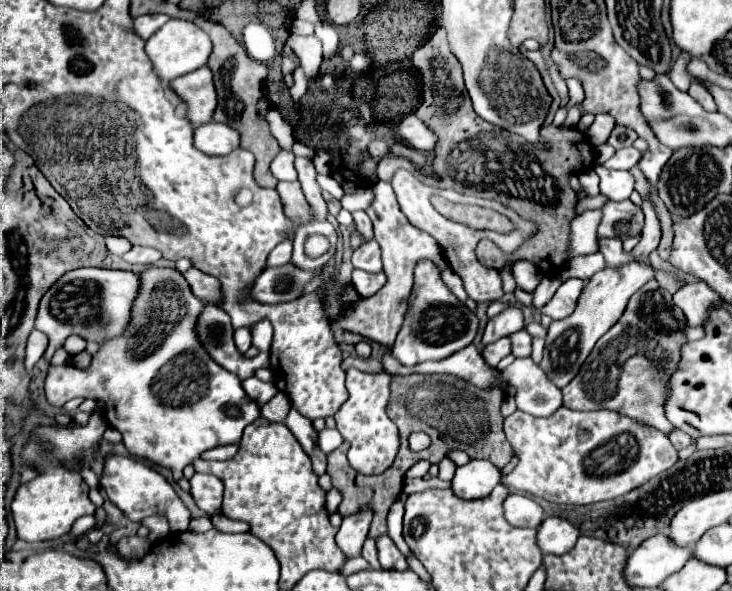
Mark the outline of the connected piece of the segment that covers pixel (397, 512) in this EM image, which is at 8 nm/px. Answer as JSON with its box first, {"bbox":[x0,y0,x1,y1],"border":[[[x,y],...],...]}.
{"bbox":[388,492,410,556],"border":[[[400,492],[396,496],[396,500],[392,502],[390,506],[390,512],[388,512],[388,534],[396,540],[396,546],[400,548],[400,552],[404,556],[410,554],[410,548],[404,544],[404,538],[402,538],[402,516],[404,516],[404,502],[406,502],[406,494]]]}

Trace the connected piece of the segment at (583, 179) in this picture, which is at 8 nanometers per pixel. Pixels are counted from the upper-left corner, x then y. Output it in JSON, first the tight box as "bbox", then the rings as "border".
{"bbox":[578,170,600,196],"border":[[[594,170],[580,172],[580,174],[578,174],[578,178],[580,178],[580,184],[582,184],[582,188],[584,188],[586,196],[596,196],[596,194],[600,192],[600,188],[598,188],[598,176],[596,176],[596,172],[594,172]]]}

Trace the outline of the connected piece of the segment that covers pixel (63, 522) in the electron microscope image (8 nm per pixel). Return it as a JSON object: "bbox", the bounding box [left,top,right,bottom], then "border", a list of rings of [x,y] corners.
{"bbox":[12,412,106,542],"border":[[[92,412],[90,422],[86,426],[72,428],[38,428],[30,442],[26,444],[22,456],[26,462],[36,466],[42,474],[32,482],[26,482],[18,488],[12,500],[12,518],[16,524],[16,534],[24,542],[44,542],[54,540],[70,532],[72,524],[86,514],[94,514],[96,506],[88,498],[88,486],[80,478],[80,474],[66,470],[62,460],[82,462],[82,458],[96,448],[96,442],[106,430],[106,422],[98,412]]]}

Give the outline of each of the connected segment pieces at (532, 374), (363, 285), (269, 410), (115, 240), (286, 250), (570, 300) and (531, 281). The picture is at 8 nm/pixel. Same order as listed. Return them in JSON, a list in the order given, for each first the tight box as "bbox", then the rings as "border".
[{"bbox":[500,358,562,416],"border":[[[516,358],[500,374],[518,390],[516,404],[522,412],[532,416],[552,416],[562,406],[562,392],[546,380],[546,374],[532,362],[532,358]]]},{"bbox":[352,270,387,297],"border":[[[354,270],[352,272],[352,286],[360,296],[370,297],[384,286],[387,277],[384,272],[368,273],[364,270]]]},{"bbox":[262,392,290,422],"border":[[[278,392],[272,400],[268,400],[262,406],[262,416],[270,422],[284,422],[288,412],[290,412],[290,400],[286,400],[282,392]]]},{"bbox":[106,236,132,256],"border":[[[106,236],[106,246],[116,256],[124,256],[132,248],[132,244],[126,238],[120,238],[120,236]]]},{"bbox":[268,238,292,266],"border":[[[286,238],[282,240],[268,256],[268,266],[278,266],[278,264],[286,264],[292,256],[292,240]]]},{"bbox":[540,278,584,320],"border":[[[578,278],[566,280],[556,290],[556,294],[552,296],[552,300],[544,308],[540,308],[540,314],[550,316],[552,320],[562,320],[562,318],[570,316],[574,312],[574,308],[576,308],[578,296],[582,292],[582,284],[584,284],[584,280],[578,280]]]},{"bbox":[512,260,540,292],"border":[[[526,260],[513,265],[512,275],[517,286],[524,292],[534,292],[534,288],[540,284],[538,272],[534,272],[534,268],[530,268],[530,264],[526,264]]]}]

